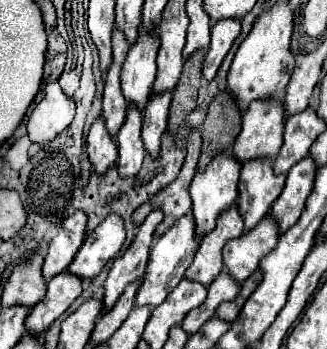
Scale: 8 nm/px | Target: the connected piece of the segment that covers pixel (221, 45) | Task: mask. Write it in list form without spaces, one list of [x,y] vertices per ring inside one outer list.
[[[237,19],[233,21],[217,21],[211,29],[211,43],[209,43],[209,51],[205,55],[203,61],[203,77],[207,81],[211,81],[223,61],[223,57],[227,55],[227,51],[231,49],[235,37],[241,31],[241,23]]]

